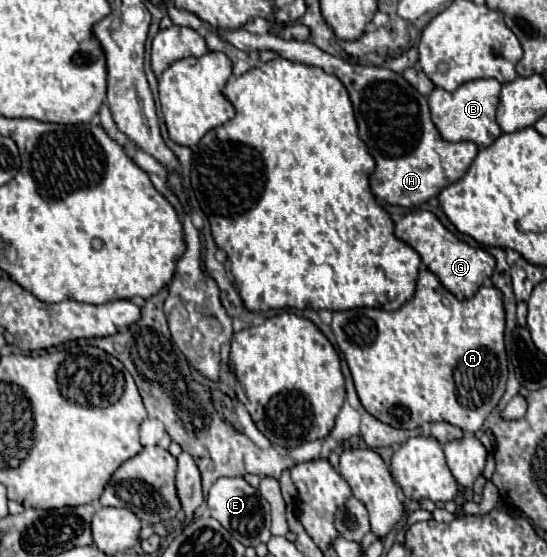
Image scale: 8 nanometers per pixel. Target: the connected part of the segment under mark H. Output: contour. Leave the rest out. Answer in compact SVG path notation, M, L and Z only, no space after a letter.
M216 29L220 39L232 43L242 51L272 51L288 61L298 61L306 65L322 67L326 73L336 75L348 89L350 99L354 103L356 121L360 129L360 137L368 145L372 157L376 159L376 171L370 177L372 191L378 199L390 205L402 207L418 207L426 203L430 197L436 197L444 187L458 181L474 161L478 153L478 145L472 141L450 143L444 141L438 133L436 125L430 119L428 101L420 95L400 73L394 73L386 67L364 67L352 65L340 57L334 57L322 49L318 49L310 41L286 41L276 33L254 35L246 29L224 31Z

